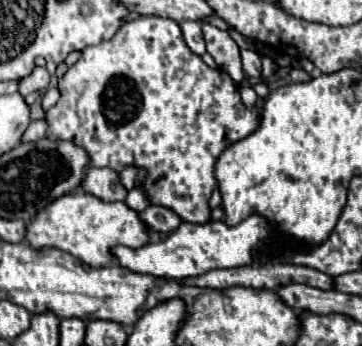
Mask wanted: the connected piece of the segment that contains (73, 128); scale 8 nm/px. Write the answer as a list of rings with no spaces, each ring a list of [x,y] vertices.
[[[138,17],[138,19],[126,21],[120,27],[120,31],[110,41],[102,41],[100,45],[92,45],[92,47],[84,49],[82,55],[80,55],[80,59],[58,81],[58,91],[60,91],[58,103],[54,107],[50,107],[46,111],[46,115],[44,115],[44,121],[48,123],[48,139],[54,139],[54,141],[72,141],[74,145],[80,145],[88,153],[92,167],[108,167],[108,169],[112,169],[116,173],[122,171],[122,169],[126,169],[126,167],[142,167],[142,169],[146,169],[146,179],[142,183],[142,191],[146,193],[148,203],[150,205],[168,207],[182,221],[188,221],[188,223],[208,223],[208,219],[210,219],[208,199],[210,199],[210,193],[216,187],[214,163],[216,163],[216,159],[220,157],[220,153],[228,145],[232,145],[232,143],[248,137],[250,133],[254,133],[258,129],[258,125],[260,125],[260,109],[264,105],[264,101],[258,99],[252,107],[246,107],[242,103],[238,83],[232,81],[232,77],[228,77],[228,73],[224,73],[224,69],[210,69],[202,61],[202,57],[194,55],[188,49],[188,45],[184,43],[184,37],[182,37],[182,31],[180,31],[178,23],[172,21],[172,19],[164,19],[164,17]]]

